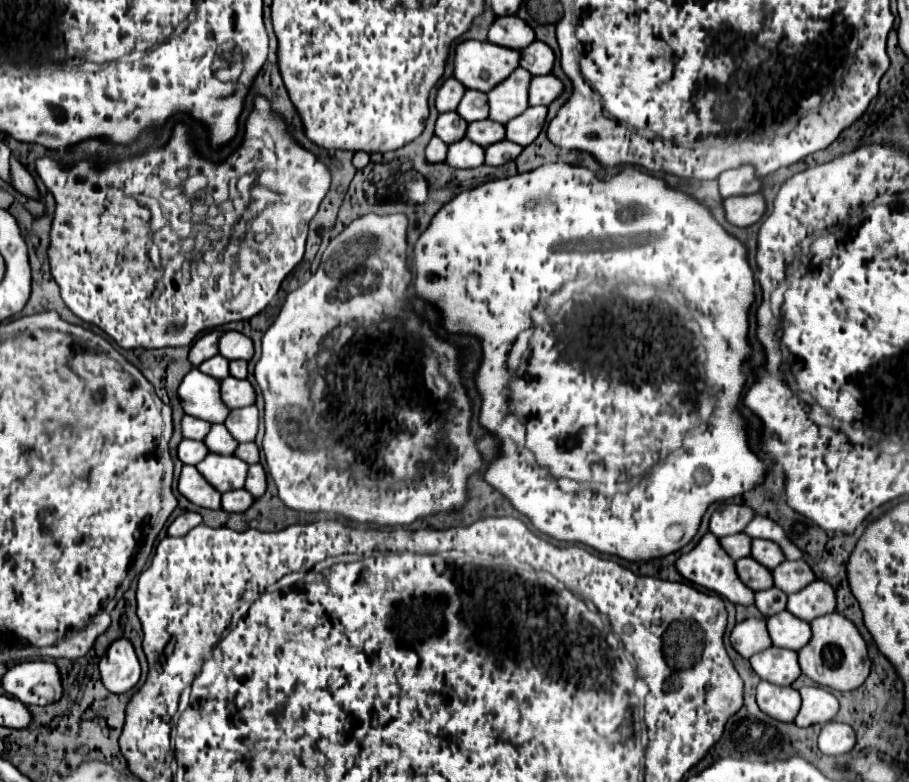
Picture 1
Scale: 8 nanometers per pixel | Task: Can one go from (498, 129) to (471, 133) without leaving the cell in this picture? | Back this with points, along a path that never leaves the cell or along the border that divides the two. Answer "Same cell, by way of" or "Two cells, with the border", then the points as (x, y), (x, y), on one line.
Same cell, by way of (478, 138)

